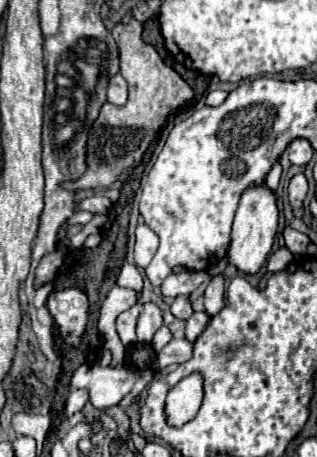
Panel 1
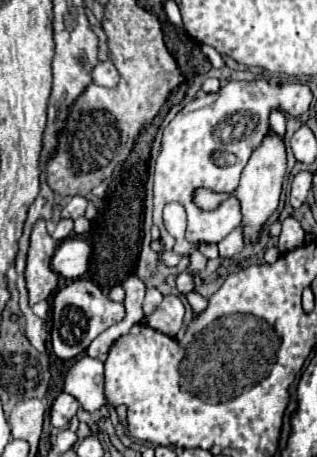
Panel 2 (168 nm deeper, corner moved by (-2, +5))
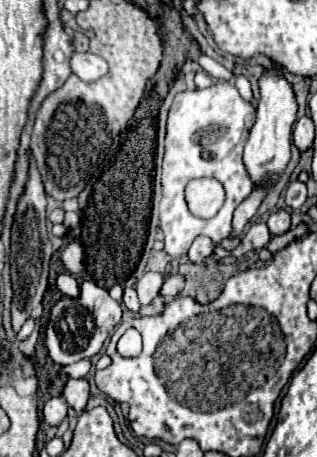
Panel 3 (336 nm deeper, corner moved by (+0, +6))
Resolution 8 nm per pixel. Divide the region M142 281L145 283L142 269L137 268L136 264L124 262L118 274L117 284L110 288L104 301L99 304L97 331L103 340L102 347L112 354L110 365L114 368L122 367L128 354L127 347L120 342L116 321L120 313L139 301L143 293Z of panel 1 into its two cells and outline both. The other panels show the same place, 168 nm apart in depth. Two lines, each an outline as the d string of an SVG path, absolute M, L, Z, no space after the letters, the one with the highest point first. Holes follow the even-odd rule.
M124 262L122 268L120 268L120 273L118 274L118 286L132 288L142 294L142 281L145 283L142 269L137 268L136 264L132 265L132 263Z
M114 284L106 294L104 301L99 304L99 318L97 331L101 334L103 348L112 354L114 368L122 367L126 363L127 347L120 342L117 333L116 321L120 313L130 309L139 301L141 294L132 288L120 287Z

